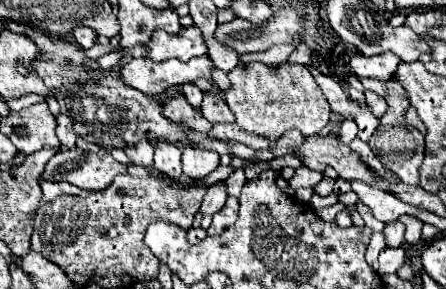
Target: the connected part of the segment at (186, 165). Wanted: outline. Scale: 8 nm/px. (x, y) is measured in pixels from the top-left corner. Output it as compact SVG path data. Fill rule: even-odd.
M185 147L183 149L183 173L189 177L207 177L219 165L219 155L215 151L207 151L201 147Z

